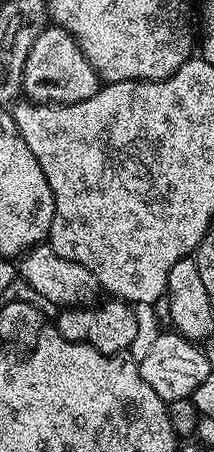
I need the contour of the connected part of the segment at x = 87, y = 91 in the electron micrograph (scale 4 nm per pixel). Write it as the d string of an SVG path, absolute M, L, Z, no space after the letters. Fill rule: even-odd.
M49 26L43 28L34 38L34 46L30 46L30 55L26 57L26 70L24 71L23 95L33 104L73 104L90 98L102 87L102 81L97 76L94 66L84 56L84 51L78 42L64 28Z

